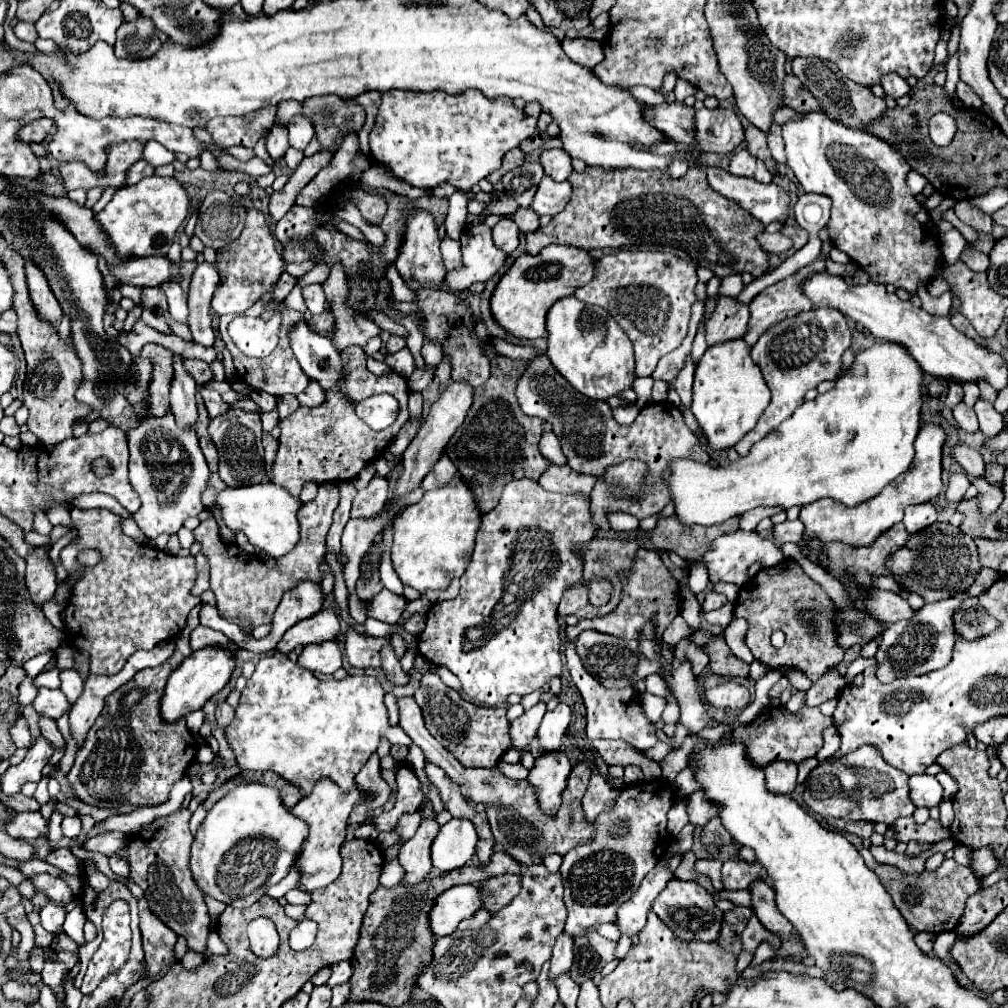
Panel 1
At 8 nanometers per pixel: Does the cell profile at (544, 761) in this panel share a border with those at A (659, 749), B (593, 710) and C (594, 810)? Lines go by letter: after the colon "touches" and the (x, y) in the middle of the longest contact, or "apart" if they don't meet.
A: apart
B: apart
C: apart

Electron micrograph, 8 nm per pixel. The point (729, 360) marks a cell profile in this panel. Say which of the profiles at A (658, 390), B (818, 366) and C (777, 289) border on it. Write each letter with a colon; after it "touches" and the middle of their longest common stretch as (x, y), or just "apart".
A: apart
B: touches (770, 395)
C: touches (746, 342)

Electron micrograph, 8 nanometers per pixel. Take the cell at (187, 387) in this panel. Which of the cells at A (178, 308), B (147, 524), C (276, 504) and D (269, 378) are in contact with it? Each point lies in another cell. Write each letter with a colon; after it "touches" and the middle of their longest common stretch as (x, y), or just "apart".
A: apart
B: touches (176, 422)
C: apart
D: apart

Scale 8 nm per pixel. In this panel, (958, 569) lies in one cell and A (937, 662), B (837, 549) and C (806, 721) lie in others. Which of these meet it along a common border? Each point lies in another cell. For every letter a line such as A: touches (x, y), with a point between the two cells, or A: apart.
A: touches (957, 593)
B: touches (893, 552)
C: apart

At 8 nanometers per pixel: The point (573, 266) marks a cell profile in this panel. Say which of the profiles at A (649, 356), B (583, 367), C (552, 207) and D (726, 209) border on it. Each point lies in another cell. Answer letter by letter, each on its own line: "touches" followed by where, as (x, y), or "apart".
A: touches (592, 278)
B: touches (550, 308)
C: apart
D: touches (558, 244)

